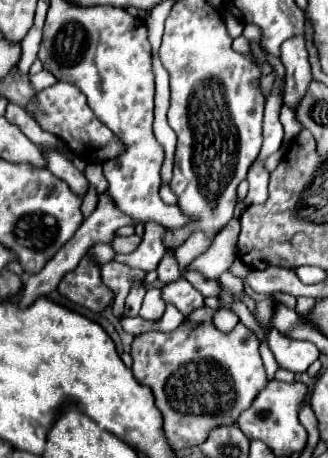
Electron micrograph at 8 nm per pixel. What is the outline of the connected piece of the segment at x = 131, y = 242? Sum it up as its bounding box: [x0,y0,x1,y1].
[110,234,142,254]

